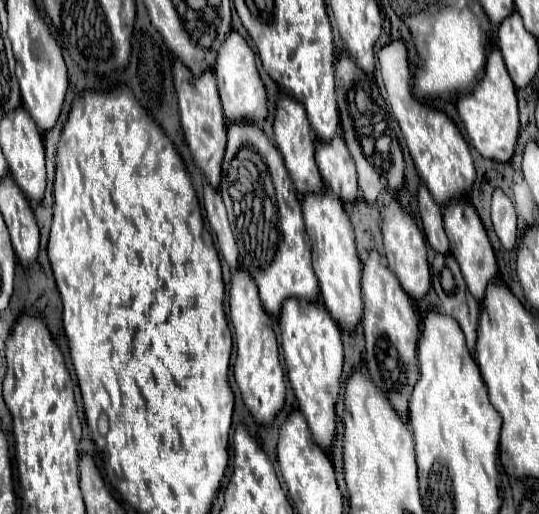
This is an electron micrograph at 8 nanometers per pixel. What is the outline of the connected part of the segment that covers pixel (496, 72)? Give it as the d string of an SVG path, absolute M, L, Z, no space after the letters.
M493 45L489 51L485 77L477 83L477 87L467 95L461 97L457 103L459 117L467 129L467 135L471 137L475 149L485 159L495 161L509 161L513 157L513 149L519 135L519 111L517 111L517 95L515 85L507 73L507 67L503 65L503 57L499 53L499 47Z

